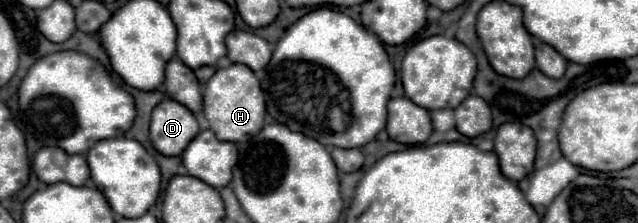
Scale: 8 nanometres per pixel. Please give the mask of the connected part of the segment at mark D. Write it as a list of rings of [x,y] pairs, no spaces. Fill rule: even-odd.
[[[166,99],[152,111],[150,141],[158,153],[174,157],[182,155],[188,143],[196,137],[198,123],[190,109],[184,109],[178,101]]]

